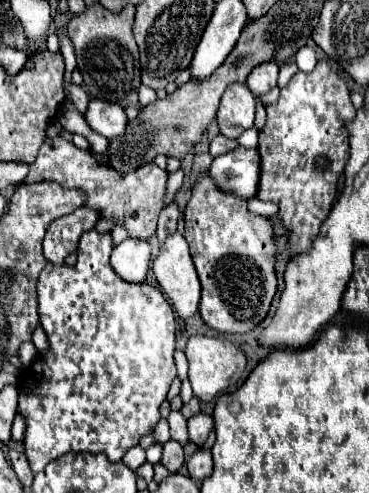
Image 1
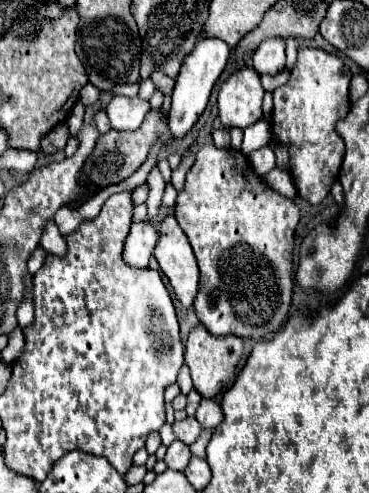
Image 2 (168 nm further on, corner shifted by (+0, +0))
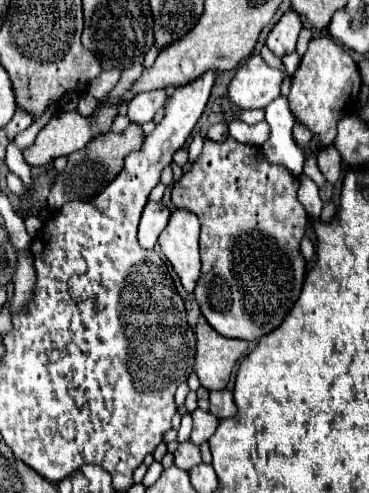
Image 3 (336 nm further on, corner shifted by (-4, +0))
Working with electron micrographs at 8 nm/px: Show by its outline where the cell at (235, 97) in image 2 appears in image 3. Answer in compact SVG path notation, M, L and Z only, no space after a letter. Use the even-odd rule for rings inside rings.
M249 56L229 82L229 100L239 110L267 108L279 96L283 74L269 68L261 56Z

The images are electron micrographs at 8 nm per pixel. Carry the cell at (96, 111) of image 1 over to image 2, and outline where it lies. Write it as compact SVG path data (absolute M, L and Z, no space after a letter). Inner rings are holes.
M115 96L107 106L107 116L115 130L137 130L149 110L151 110L149 100L143 100L139 96L135 98Z

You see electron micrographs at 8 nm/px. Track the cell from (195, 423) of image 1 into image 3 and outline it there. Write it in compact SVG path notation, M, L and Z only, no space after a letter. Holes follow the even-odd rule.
M229 390L211 392L211 396L209 396L209 412L211 412L213 416L217 416L219 420L235 416L237 406L235 406L235 402L233 402L233 394L231 394Z

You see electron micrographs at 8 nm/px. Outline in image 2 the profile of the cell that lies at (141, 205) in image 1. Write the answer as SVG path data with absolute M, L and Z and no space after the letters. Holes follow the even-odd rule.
M157 166L147 176L147 184L149 184L147 208L149 208L149 220L151 220L159 212L159 206L162 205L162 197L165 189L165 180L163 180L163 176L161 176L161 172L159 172Z

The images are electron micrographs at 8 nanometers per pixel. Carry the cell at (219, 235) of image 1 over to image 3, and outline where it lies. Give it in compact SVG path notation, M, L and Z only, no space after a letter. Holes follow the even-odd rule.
M233 138L225 142L205 140L203 152L189 172L173 186L173 204L193 212L201 222L201 278L195 288L205 320L225 338L259 340L273 332L297 302L303 280L305 260L299 252L299 242L305 236L307 214L297 200L299 180L283 166L273 166L263 158L259 146L239 144Z

